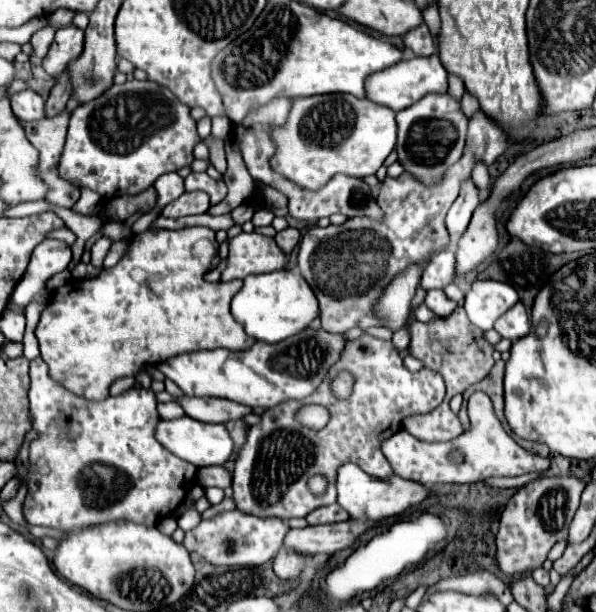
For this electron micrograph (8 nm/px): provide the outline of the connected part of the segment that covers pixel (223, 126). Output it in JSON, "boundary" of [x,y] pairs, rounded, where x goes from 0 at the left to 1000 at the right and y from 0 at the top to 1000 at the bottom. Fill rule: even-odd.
{"boundary":[[[359,191],[356,194],[356,224],[359,227],[379,227],[379,221],[383,221],[383,214],[386,214],[386,194],[383,191]]]}

